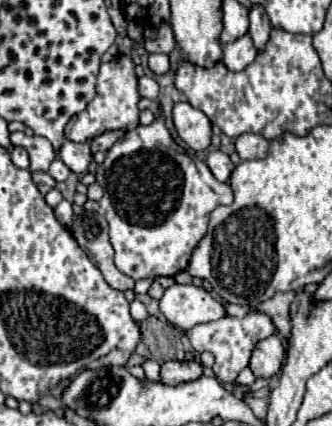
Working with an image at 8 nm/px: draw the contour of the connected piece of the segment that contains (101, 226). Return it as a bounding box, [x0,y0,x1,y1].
[71,212,135,290]

